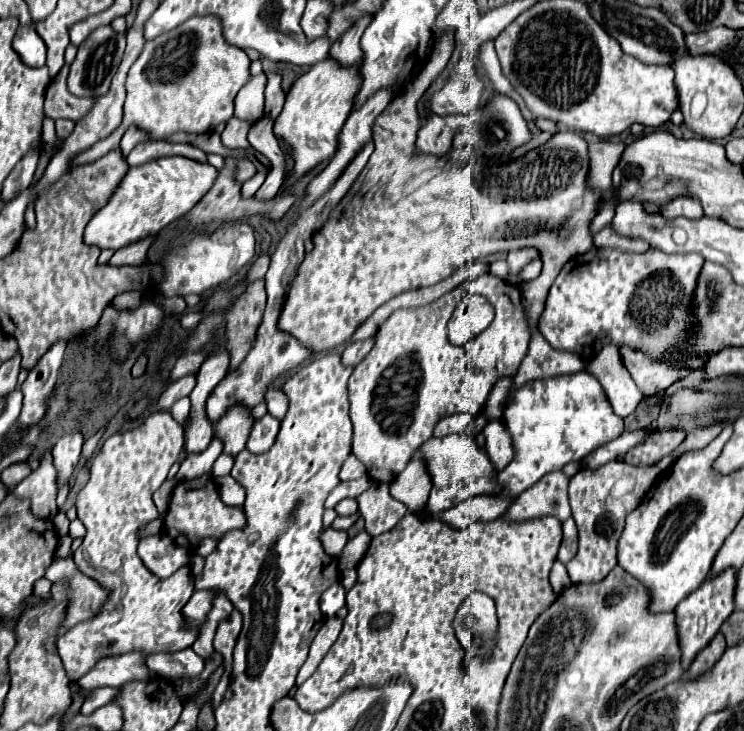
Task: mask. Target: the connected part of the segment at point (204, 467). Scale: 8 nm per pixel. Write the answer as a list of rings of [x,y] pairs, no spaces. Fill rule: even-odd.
[[[214,439],[206,451],[202,453],[186,453],[184,461],[180,463],[180,471],[176,475],[178,481],[184,481],[184,479],[192,479],[192,477],[200,477],[204,473],[210,473],[212,471],[212,465],[214,461],[218,459],[218,455],[222,453],[222,441]]]

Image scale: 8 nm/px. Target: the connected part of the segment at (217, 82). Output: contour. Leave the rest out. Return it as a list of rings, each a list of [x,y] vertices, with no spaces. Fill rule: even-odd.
[[[192,17],[178,25],[176,29],[148,41],[144,45],[144,51],[136,59],[136,63],[130,67],[128,77],[126,77],[126,103],[124,103],[124,119],[116,133],[112,137],[98,141],[92,151],[80,153],[76,157],[76,165],[96,161],[98,157],[106,155],[108,151],[114,151],[120,145],[122,135],[126,133],[128,127],[138,127],[146,131],[152,139],[166,139],[174,133],[206,133],[212,131],[218,123],[226,123],[234,115],[234,97],[246,85],[250,79],[250,59],[248,55],[230,45],[224,35],[222,35],[222,25],[218,17]]]

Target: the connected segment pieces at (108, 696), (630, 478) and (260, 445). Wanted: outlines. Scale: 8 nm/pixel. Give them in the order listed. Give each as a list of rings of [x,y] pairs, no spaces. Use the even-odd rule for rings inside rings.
[[[102,687],[102,689],[92,691],[92,693],[86,697],[86,701],[84,701],[82,709],[80,709],[82,715],[92,715],[98,707],[108,705],[114,695],[116,695],[116,689],[108,689],[108,687]]]
[[[714,425],[708,429],[690,431],[684,443],[680,443],[674,449],[674,453],[670,453],[668,457],[664,457],[660,463],[652,467],[634,467],[624,461],[610,461],[596,471],[580,469],[570,479],[570,485],[568,485],[570,507],[572,507],[572,517],[576,521],[578,537],[580,537],[578,553],[566,565],[572,583],[596,583],[596,581],[602,581],[610,573],[610,569],[616,565],[616,541],[620,539],[620,533],[624,529],[624,517],[632,509],[636,509],[636,505],[640,505],[644,493],[652,487],[658,473],[666,471],[686,451],[702,449],[704,445],[708,445],[708,441],[712,441],[712,437],[716,437],[722,429],[724,425]]]
[[[266,413],[252,427],[252,433],[248,437],[246,449],[250,453],[266,453],[274,445],[276,437],[278,437],[278,431],[280,431],[280,421],[276,417],[272,417],[270,413]]]

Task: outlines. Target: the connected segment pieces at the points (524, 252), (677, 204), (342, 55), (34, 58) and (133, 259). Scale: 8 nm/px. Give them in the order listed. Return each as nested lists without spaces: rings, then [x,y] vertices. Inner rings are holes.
[[[524,247],[524,249],[514,249],[508,253],[506,263],[508,263],[508,281],[518,283],[520,281],[520,271],[534,259],[540,259],[540,251],[534,247]]]
[[[690,196],[673,199],[666,205],[661,213],[668,219],[679,216],[688,217],[690,219],[699,219],[704,214],[699,200]]]
[[[372,15],[362,17],[360,21],[356,21],[356,25],[352,25],[352,29],[348,29],[348,33],[344,33],[340,39],[334,41],[330,57],[338,61],[342,67],[354,67],[362,61],[364,51],[360,47],[360,37],[370,25],[370,21],[372,21]]]
[[[18,27],[16,37],[12,41],[12,49],[28,67],[46,65],[46,45],[32,27]]]
[[[146,237],[142,241],[136,241],[132,245],[126,245],[126,247],[118,249],[112,255],[110,263],[112,265],[142,265],[144,259],[146,259],[146,251],[150,249],[152,241],[154,241],[154,237]]]

